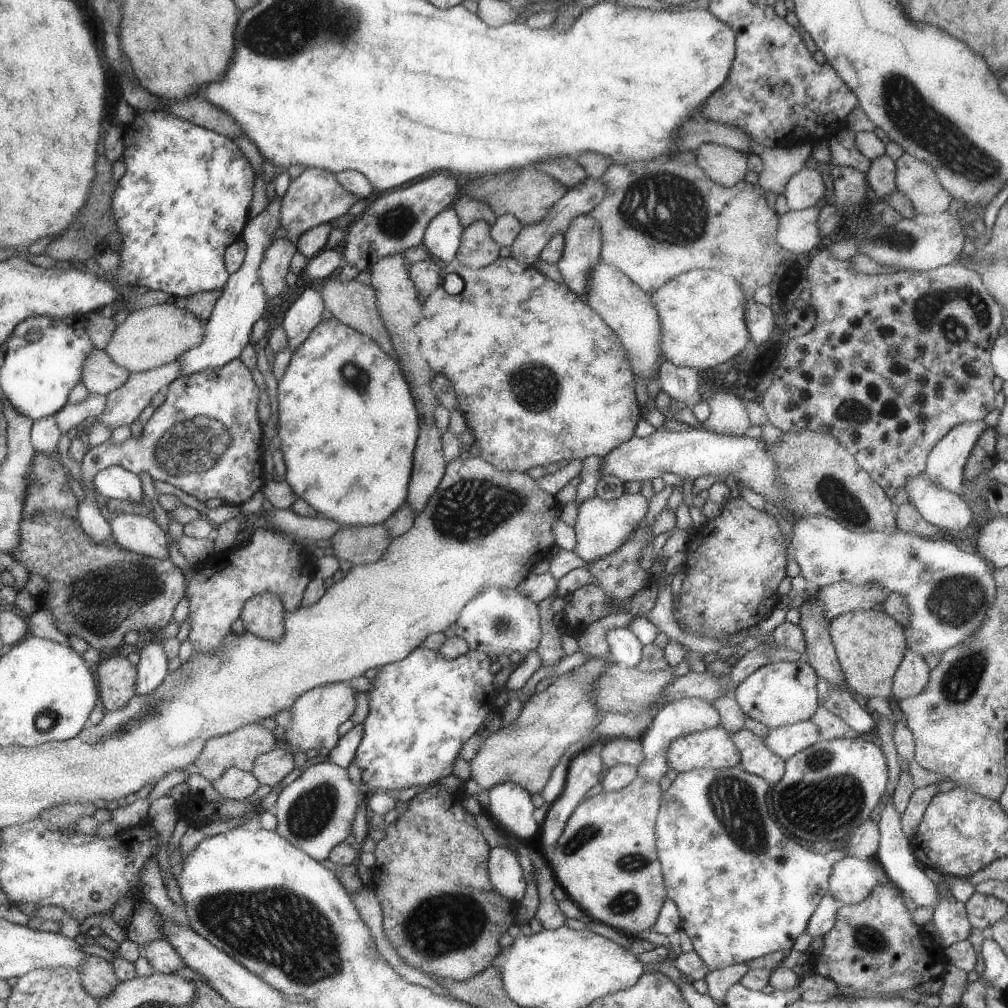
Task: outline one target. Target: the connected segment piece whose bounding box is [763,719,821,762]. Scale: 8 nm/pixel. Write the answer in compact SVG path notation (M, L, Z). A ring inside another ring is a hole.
M811 719L770 728L766 738L763 738L772 752L783 757L786 762L797 752L820 741L819 728Z

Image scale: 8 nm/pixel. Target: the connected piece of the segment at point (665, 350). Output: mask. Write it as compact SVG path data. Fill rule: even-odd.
M694 269L676 275L670 282L651 294L652 300L659 312L660 328L662 328L662 354L676 366L694 368L694 370L709 370L736 357L744 351L750 342L751 332L748 332L746 320L747 293L739 287L734 276L720 270Z

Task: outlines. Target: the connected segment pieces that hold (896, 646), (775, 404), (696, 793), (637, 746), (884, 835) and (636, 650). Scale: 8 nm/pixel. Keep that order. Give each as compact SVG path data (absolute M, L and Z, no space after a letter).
M883 610L852 611L830 621L830 638L834 644L847 687L862 700L870 697L890 699L895 674L907 651L903 625Z
M826 248L812 258L806 268L808 287L811 290L810 305L815 308L815 327L808 334L784 338L784 359L774 374L772 384L764 396L761 405L776 428L785 432L798 430L822 431L838 437L841 443L855 455L862 468L867 469L882 488L902 488L908 480L921 474L926 468L926 461L932 448L958 424L962 422L982 420L994 408L994 390L992 390L991 352L998 338L998 330L1004 322L1002 306L992 298L992 294L984 288L980 274L965 266L950 263L926 271L900 271L890 274L867 274L858 272L852 264L852 258L842 261L830 254Z
M708 767L681 772L676 776L670 788L666 790L662 798L659 816L656 819L656 848L659 850L660 864L663 866L663 878L668 888L668 898L674 901L680 912L679 926L693 944L696 954L702 958L709 971L728 968L738 963L750 962L770 952L778 950L790 950L796 942L796 938L807 930L807 924L811 916L815 914L816 908L822 902L824 896L829 893L829 880L835 863L848 857L845 848L831 850L826 854L814 854L800 844L796 844L793 838L786 838L774 818L768 816L768 804L766 794L770 790L770 784L760 776L744 772L742 768L712 769Z
M610 738L603 743L600 756L602 756L602 764L606 768L620 764L637 767L644 760L644 748L642 748L641 740Z
M894 798L886 800L886 806L880 814L878 821L880 826L880 846L874 859L884 868L884 874L888 876L889 882L892 882L904 896L912 899L912 902L920 908L934 908L938 904L938 890L932 879L926 876L923 869L916 867L917 858L914 856L910 844L902 830L901 815L896 812Z
M628 627L610 628L606 632L610 662L626 667L636 667L643 655L642 642Z

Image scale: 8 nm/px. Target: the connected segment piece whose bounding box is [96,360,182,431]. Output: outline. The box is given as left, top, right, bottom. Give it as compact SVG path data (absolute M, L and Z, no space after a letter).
M178 360L163 364L144 372L132 373L126 386L109 394L106 414L97 418L97 422L108 424L108 428L118 428L136 423L139 414L151 404L152 398L164 386L168 386L180 376Z

